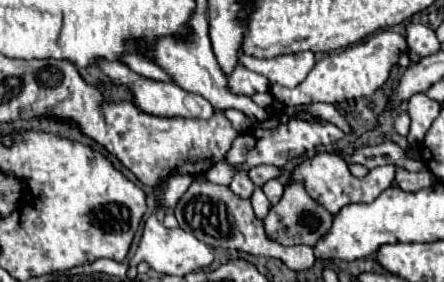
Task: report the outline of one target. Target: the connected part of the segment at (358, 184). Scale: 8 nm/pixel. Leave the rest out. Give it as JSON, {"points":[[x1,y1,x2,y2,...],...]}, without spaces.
{"points":[[319,152,313,158,295,166,295,170,289,174,289,180,301,182,305,186,307,194,311,194,311,198,315,198,315,202,323,204,331,214,335,214,345,204,351,204,351,202,373,202,385,188,389,188,393,184,395,170,397,170,395,164,385,164,385,166,369,170,367,176,363,176,363,178,355,178,339,154]]}

